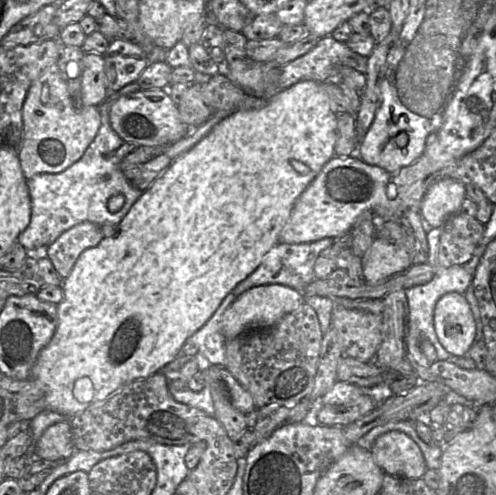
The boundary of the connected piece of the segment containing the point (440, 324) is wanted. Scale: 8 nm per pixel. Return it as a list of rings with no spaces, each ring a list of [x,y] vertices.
[[[449,292],[434,308],[434,330],[451,356],[464,356],[474,342],[476,325],[464,294]]]

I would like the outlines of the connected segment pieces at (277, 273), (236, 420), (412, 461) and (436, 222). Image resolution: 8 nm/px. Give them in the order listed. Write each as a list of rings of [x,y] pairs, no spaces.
[[[323,238],[311,243],[287,244],[276,243],[264,256],[261,264],[231,292],[235,298],[245,291],[264,284],[281,284],[291,287],[302,293],[307,285],[317,280],[314,273],[314,264],[321,251],[328,248],[333,238]]]
[[[212,365],[208,368],[210,390],[214,403],[215,418],[223,425],[229,438],[238,439],[247,428],[246,414],[237,410],[231,403],[228,390],[220,376],[223,366]]]
[[[392,430],[380,435],[370,450],[376,464],[385,474],[418,479],[426,472],[420,448],[404,432]]]
[[[450,177],[435,180],[421,202],[420,213],[428,228],[442,228],[458,213],[466,197],[465,185]]]

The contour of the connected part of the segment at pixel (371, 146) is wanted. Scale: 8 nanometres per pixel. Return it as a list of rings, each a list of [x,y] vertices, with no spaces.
[[[379,86],[381,92],[381,102],[378,106],[374,120],[363,139],[359,142],[356,150],[357,155],[367,164],[378,166],[389,173],[396,173],[400,169],[414,163],[412,159],[408,163],[394,162],[401,158],[401,154],[406,150],[396,143],[395,133],[401,132],[390,118],[388,109],[390,108],[391,94],[389,87]]]

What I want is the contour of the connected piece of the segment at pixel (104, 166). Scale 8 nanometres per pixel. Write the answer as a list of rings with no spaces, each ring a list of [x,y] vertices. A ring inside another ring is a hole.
[[[126,86],[117,92],[109,93],[107,99],[99,106],[99,131],[77,162],[60,173],[40,173],[27,180],[31,197],[31,219],[28,227],[18,236],[18,242],[26,250],[48,248],[64,231],[84,221],[99,226],[106,223],[118,225],[142,196],[144,191],[135,187],[120,169],[121,160],[134,151],[137,145],[124,141],[110,122],[110,104],[123,94],[127,94]],[[118,194],[124,195],[125,203],[119,211],[112,213],[108,208],[108,201]]]

